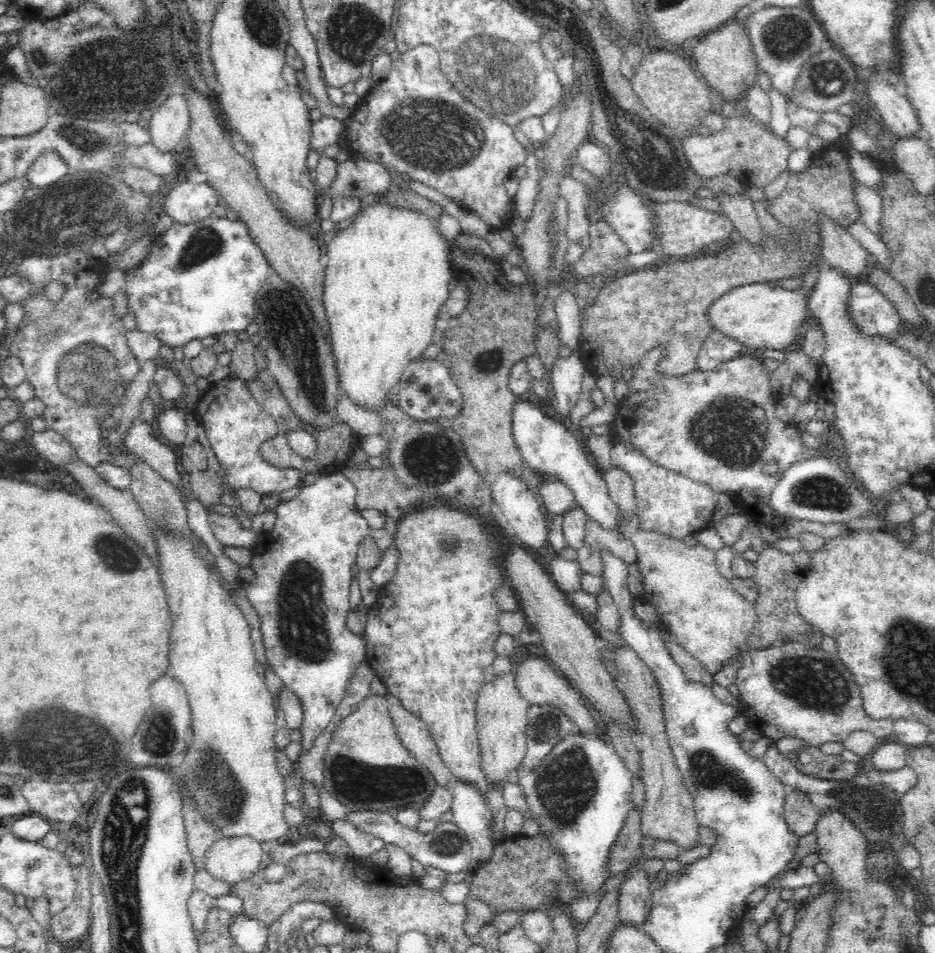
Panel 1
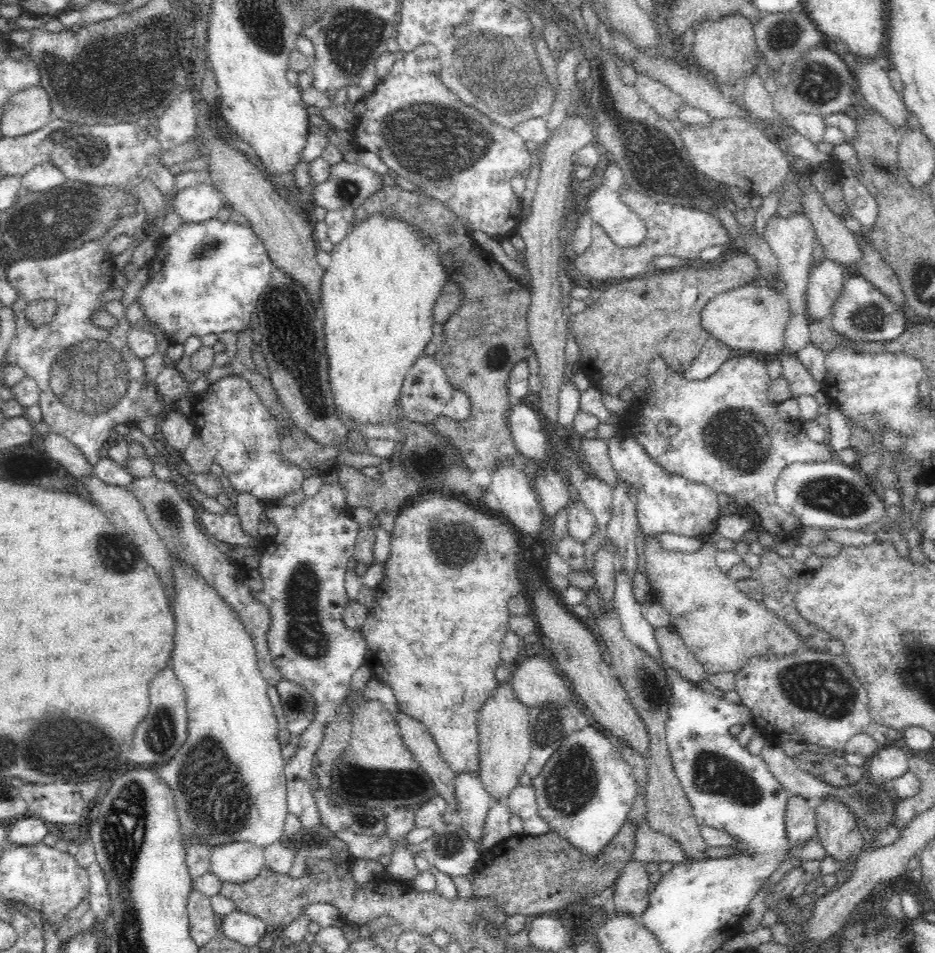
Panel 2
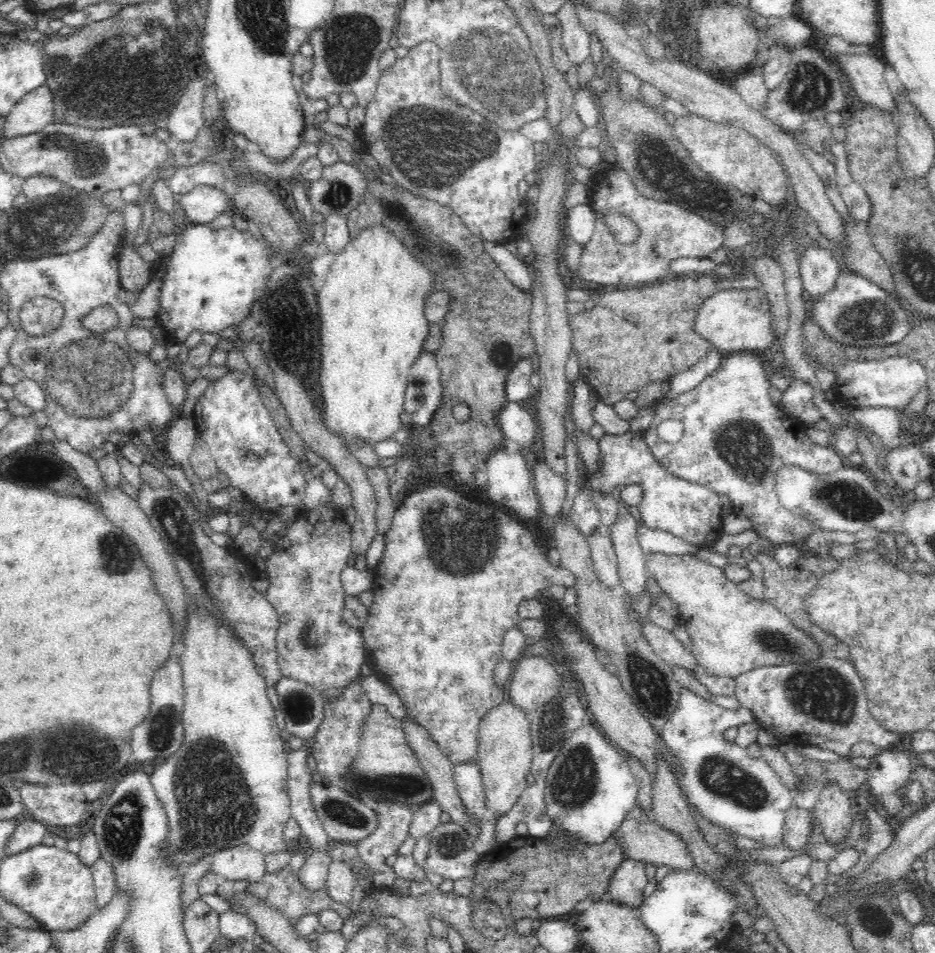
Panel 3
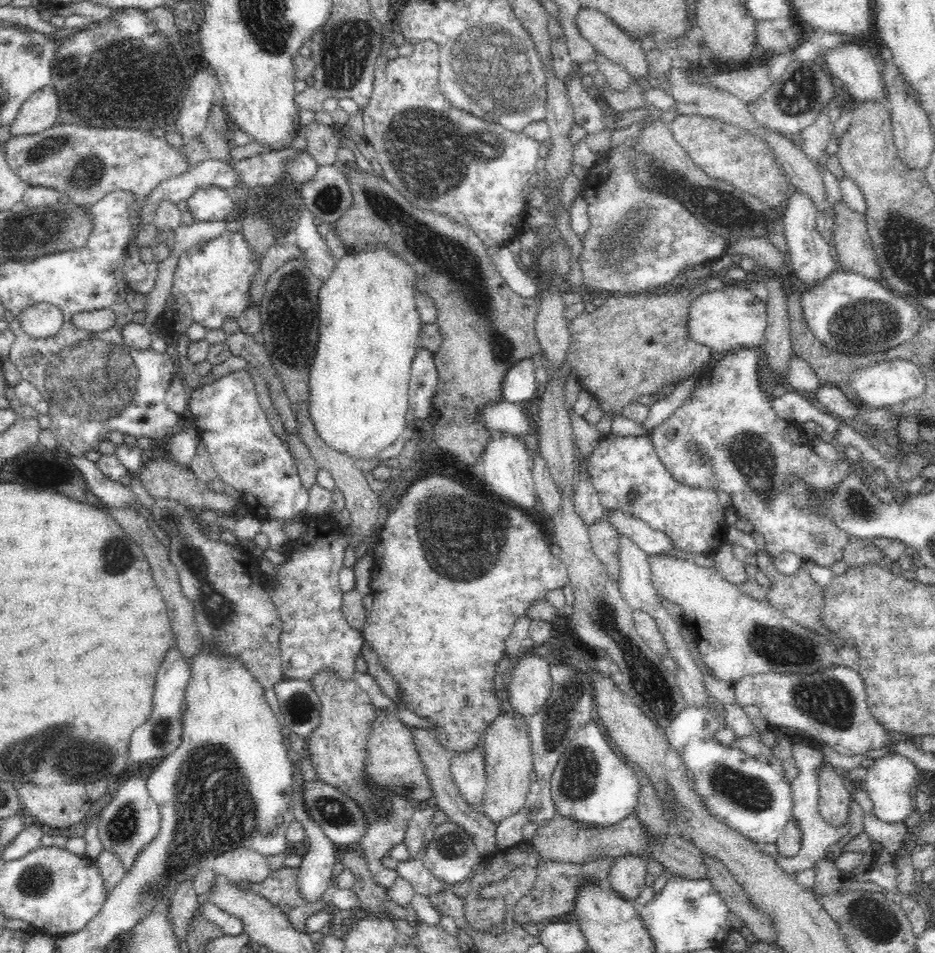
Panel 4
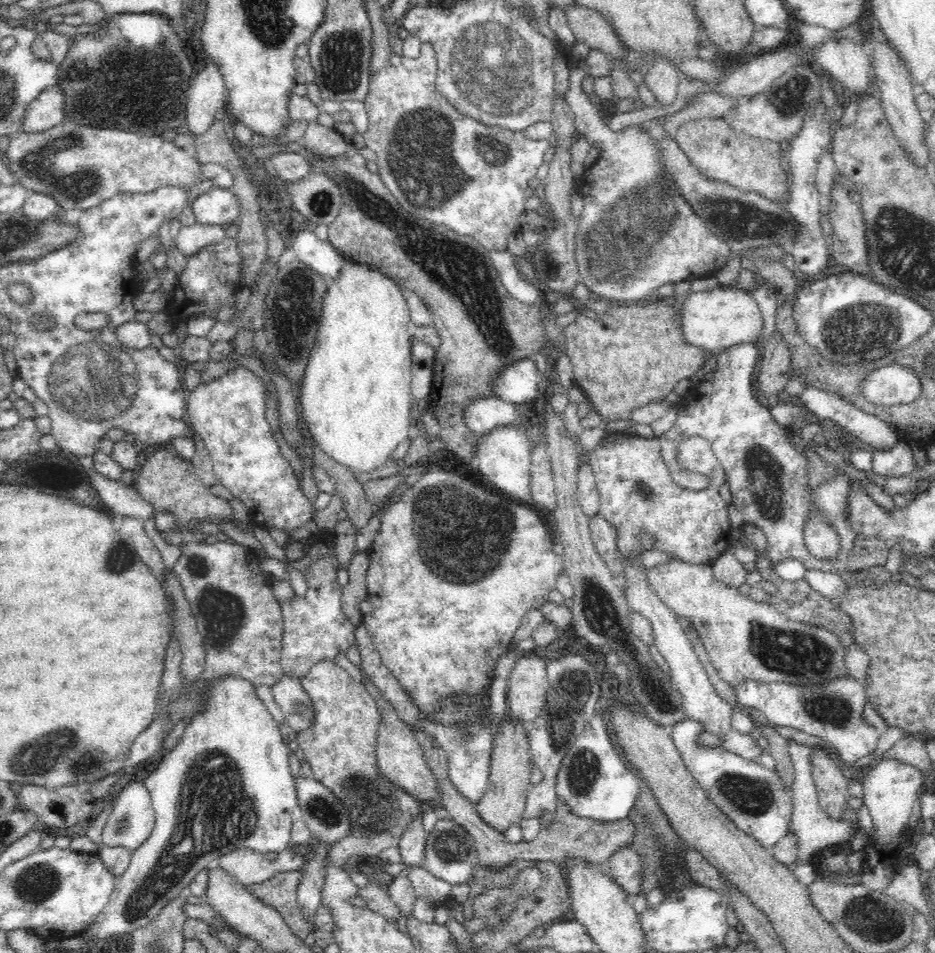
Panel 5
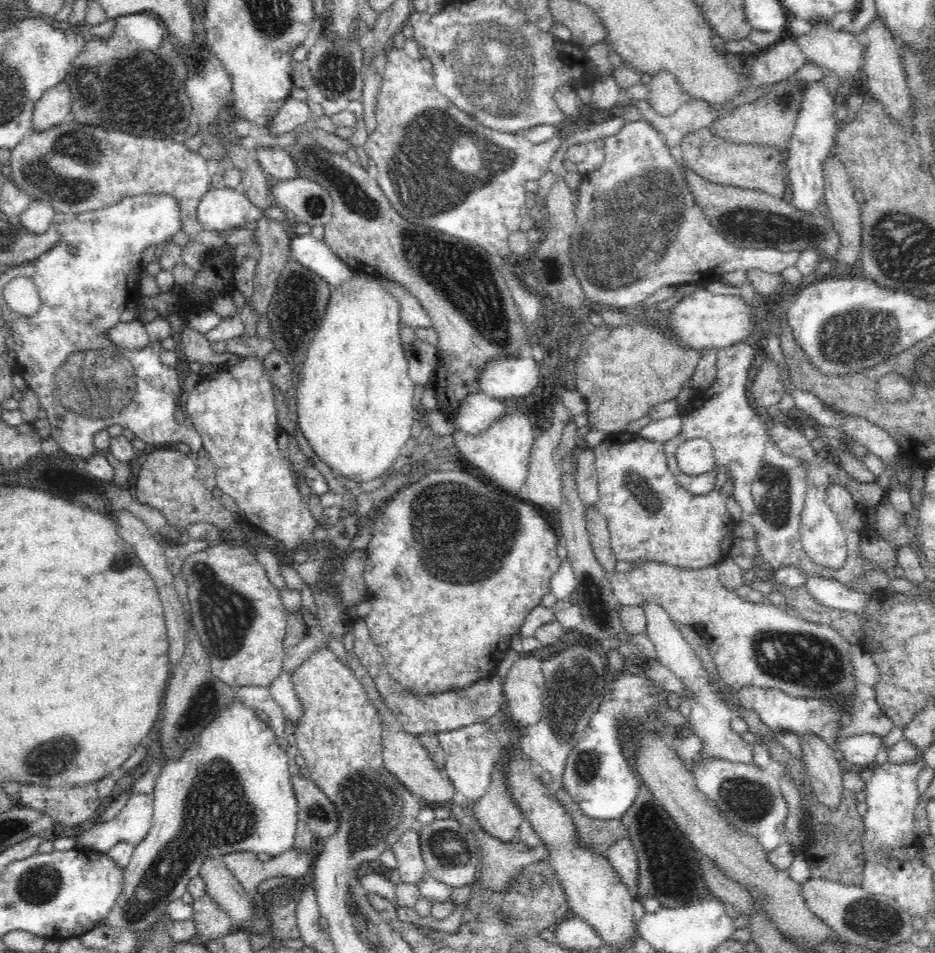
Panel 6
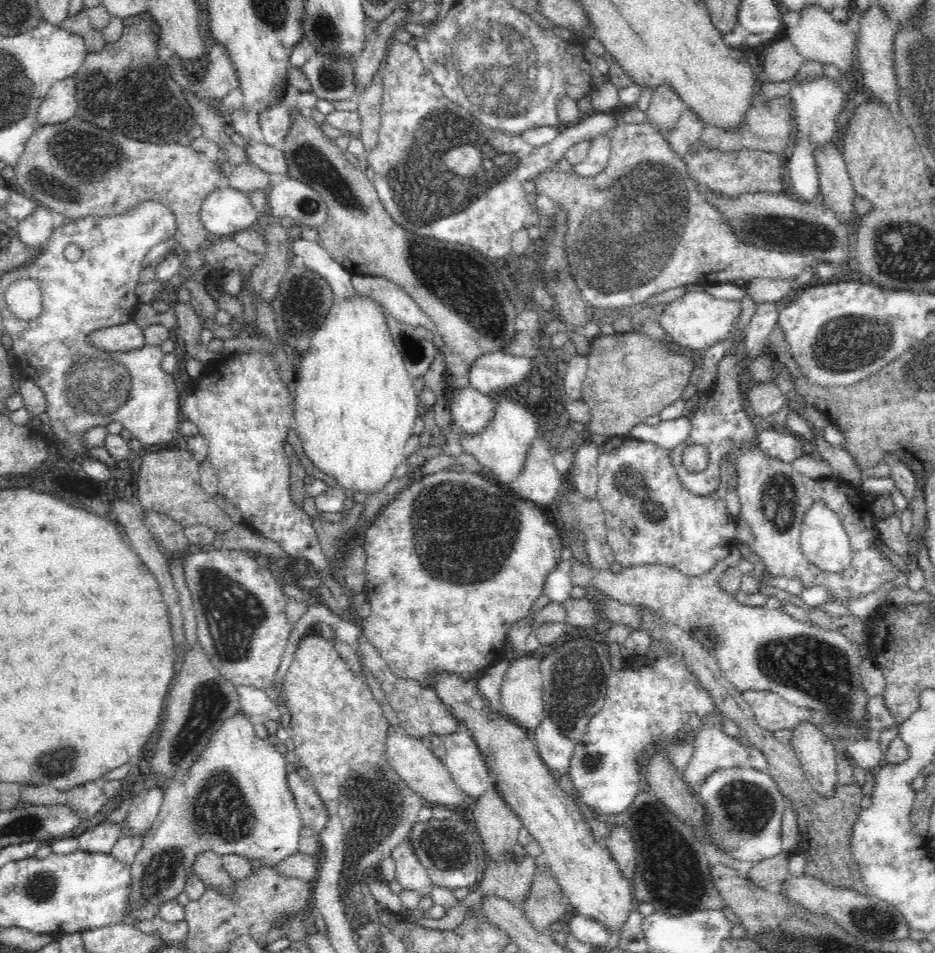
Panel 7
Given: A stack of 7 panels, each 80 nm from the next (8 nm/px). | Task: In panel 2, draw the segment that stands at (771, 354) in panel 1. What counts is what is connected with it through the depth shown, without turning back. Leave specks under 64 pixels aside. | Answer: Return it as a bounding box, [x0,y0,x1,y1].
[683,336,826,400]

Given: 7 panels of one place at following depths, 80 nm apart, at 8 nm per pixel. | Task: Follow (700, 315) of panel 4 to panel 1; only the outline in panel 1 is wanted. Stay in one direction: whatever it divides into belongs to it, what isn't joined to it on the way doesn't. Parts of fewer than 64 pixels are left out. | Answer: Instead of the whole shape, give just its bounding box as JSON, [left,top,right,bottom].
[707,283,810,350]

